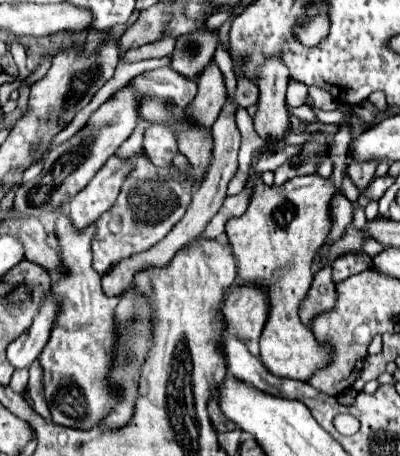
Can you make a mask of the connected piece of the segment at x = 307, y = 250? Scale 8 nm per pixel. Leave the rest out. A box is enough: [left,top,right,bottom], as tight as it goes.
[225,176,337,380]

